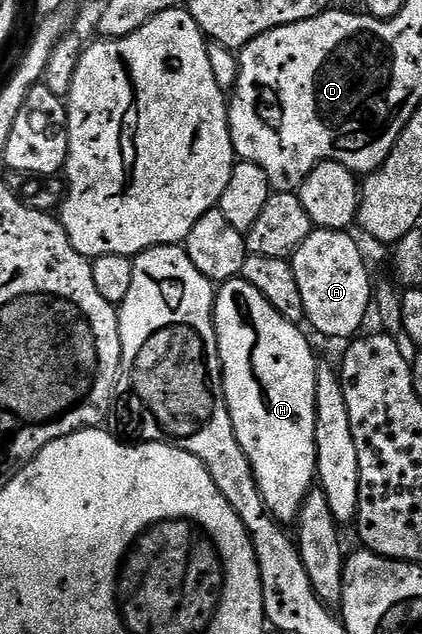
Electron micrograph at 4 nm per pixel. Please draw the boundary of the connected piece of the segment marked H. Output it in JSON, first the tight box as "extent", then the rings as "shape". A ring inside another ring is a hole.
{"extent":[215,278,319,526],"shape":[[[242,278],[226,281],[215,293],[215,333],[217,334],[217,346],[219,357],[223,367],[223,385],[225,386],[225,402],[229,406],[229,414],[233,422],[233,430],[237,434],[237,442],[241,450],[249,458],[251,469],[255,475],[255,481],[259,487],[259,493],[263,495],[263,503],[267,505],[267,511],[284,526],[294,525],[299,518],[299,511],[317,480],[317,446],[315,445],[315,431],[317,430],[317,374],[319,364],[315,360],[315,352],[307,341],[305,333],[299,329],[300,325],[286,318],[272,306],[261,294],[261,290],[253,290],[249,282]]]}

